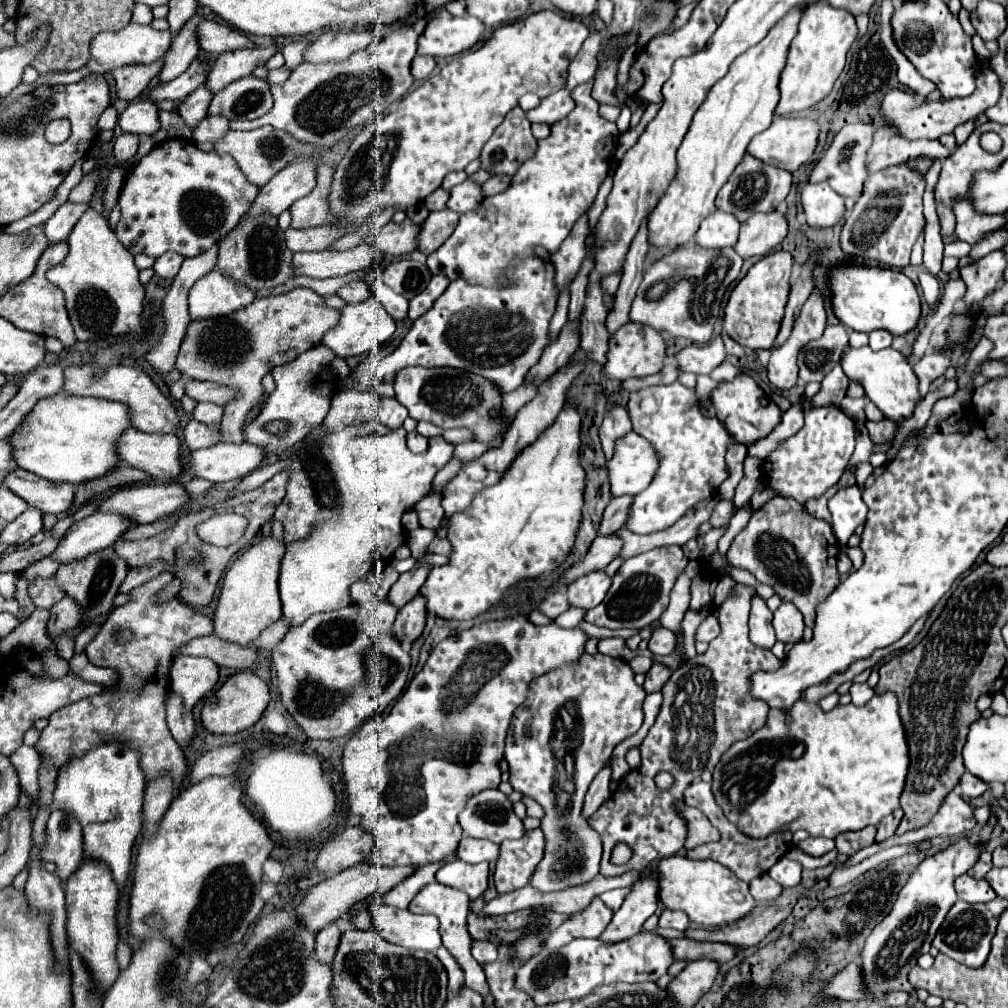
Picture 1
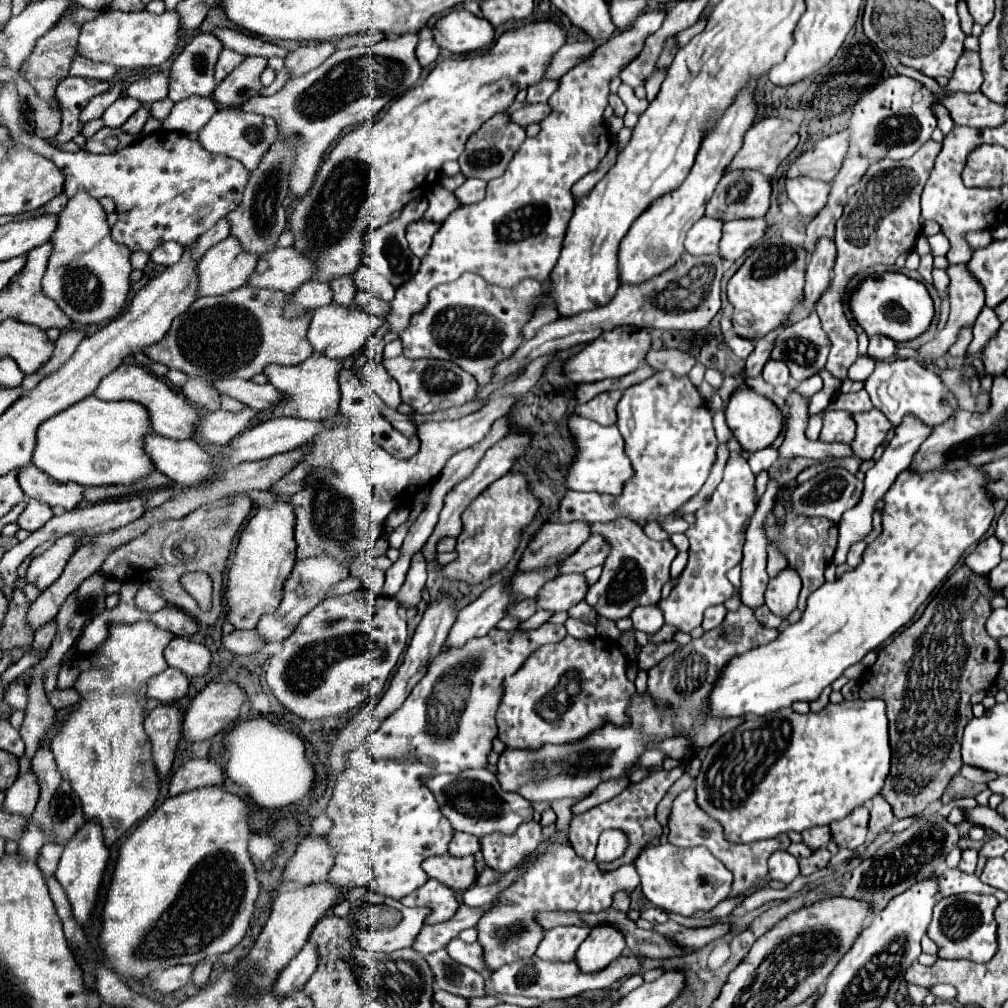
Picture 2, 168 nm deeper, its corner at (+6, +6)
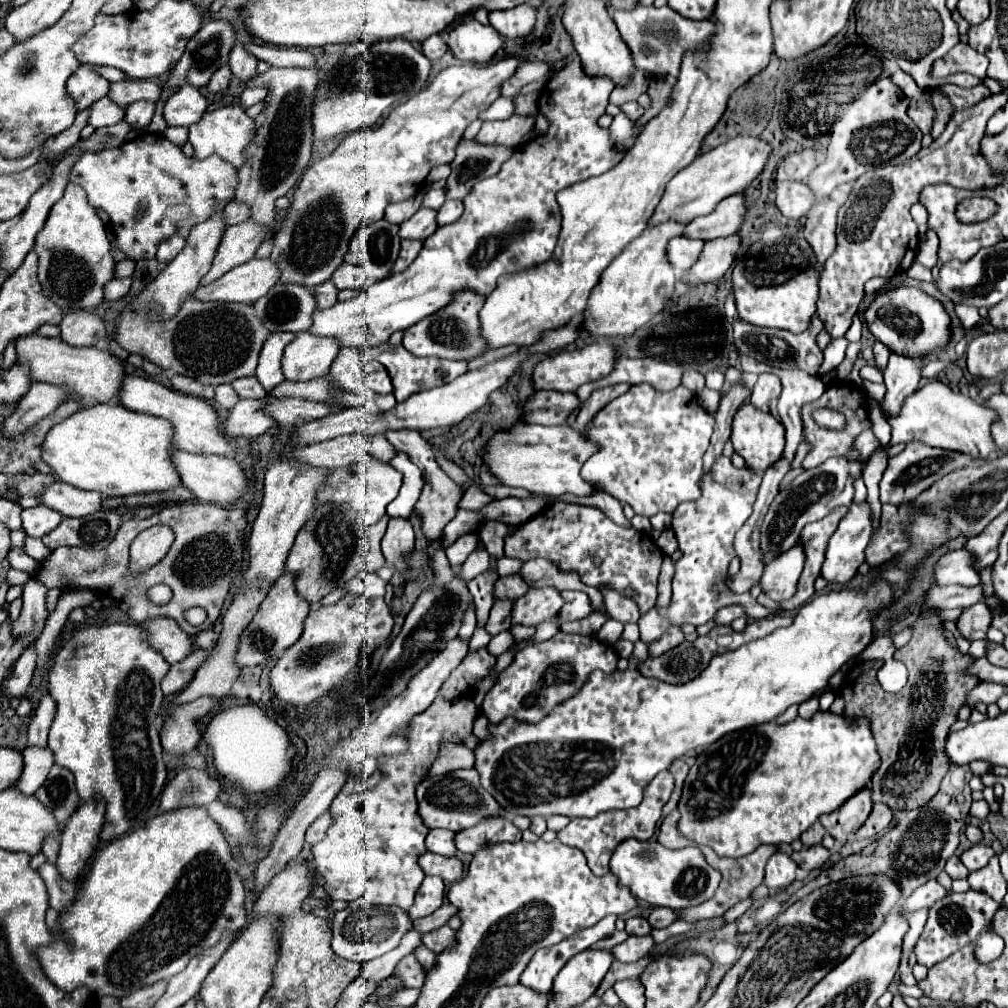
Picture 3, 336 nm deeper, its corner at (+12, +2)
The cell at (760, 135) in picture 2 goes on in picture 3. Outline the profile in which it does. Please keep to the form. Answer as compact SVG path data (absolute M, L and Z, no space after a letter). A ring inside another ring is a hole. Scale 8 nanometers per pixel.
M735 137L703 155L699 155L687 169L681 169L665 187L665 193L655 207L647 229L675 221L675 223L689 223L699 215L707 215L715 209L719 201L729 195L741 193L765 167L765 161L771 153L771 145L759 137Z

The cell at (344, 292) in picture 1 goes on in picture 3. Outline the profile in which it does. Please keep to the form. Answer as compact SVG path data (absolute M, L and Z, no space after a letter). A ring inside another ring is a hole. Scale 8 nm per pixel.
M331 281L317 285L313 289L313 295L315 295L315 301L317 301L317 309L327 309L327 307L337 303L337 287Z

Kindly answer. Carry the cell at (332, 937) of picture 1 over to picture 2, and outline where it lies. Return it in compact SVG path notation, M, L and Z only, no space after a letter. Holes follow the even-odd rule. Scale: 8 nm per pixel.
M307 943L301 949L301 953L297 953L297 957L293 957L293 961L289 961L289 965L281 971L273 991L277 995L285 995L285 993L289 993L293 989L303 987L309 981L309 977L315 973L317 963L319 963L319 957L317 957L315 945Z

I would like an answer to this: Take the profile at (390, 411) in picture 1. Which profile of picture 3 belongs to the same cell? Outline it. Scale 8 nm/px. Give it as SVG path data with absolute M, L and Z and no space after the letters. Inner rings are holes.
M367 361L363 365L363 375L365 375L365 385L381 395L387 395L393 391L391 385L391 377L387 373L387 369L383 365L379 365L379 361Z

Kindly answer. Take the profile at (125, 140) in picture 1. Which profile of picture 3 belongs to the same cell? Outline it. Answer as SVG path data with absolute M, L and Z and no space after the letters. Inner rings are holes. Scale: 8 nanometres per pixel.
M137 101L125 109L125 121L133 127L145 127L151 123L155 113L155 103L151 101Z

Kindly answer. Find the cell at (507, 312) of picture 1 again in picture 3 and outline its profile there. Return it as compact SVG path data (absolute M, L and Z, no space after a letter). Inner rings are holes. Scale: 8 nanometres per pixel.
M475 291L455 293L451 305L447 305L439 313L433 313L431 317L425 317L423 321L419 321L419 325L411 325L411 329L405 329L403 345L417 357L443 357L457 361L471 361L475 357L481 357L485 353L479 333L479 309L483 301L485 297Z

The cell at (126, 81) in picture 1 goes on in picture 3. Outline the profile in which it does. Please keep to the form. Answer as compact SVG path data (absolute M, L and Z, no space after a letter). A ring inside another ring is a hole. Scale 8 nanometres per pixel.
M87 109L79 111L77 117L75 117L75 121L73 121L73 125L71 125L67 131L63 131L63 133L59 133L59 135L47 139L45 145L43 145L41 157L43 157L43 159L47 159L47 157L49 157L49 159L51 159L51 157L59 157L59 155L63 155L67 149L71 149L71 147L79 141L81 129L87 125L87 113L89 113Z

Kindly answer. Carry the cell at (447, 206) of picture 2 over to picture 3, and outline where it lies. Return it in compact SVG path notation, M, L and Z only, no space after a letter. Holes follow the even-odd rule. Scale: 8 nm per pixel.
M427 207L419 209L411 219L407 219L399 225L399 237L425 241L437 229L435 215L437 215L437 211L433 211L433 209L427 209Z

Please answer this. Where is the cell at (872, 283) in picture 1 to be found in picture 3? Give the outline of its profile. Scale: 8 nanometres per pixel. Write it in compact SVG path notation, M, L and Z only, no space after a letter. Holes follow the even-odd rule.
M893 287L879 291L865 311L865 321L869 331L881 343L885 343L893 353L905 357L927 357L939 349L945 349L951 341L951 317L945 307L941 301L915 287Z

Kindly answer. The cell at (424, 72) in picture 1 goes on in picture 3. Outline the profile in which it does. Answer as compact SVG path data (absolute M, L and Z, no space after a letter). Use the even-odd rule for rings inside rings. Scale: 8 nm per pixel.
M431 35L431 37L429 37L427 41L423 41L421 45L423 45L425 57L431 59L431 61L443 57L443 55L449 51L449 49L447 49L447 43L445 43L445 39L443 39L441 35Z

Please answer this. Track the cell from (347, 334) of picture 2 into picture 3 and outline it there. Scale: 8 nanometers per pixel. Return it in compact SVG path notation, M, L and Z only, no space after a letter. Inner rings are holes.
M307 331L297 333L283 355L283 375L289 381L309 381L329 373L339 353L339 343L331 337L315 337Z

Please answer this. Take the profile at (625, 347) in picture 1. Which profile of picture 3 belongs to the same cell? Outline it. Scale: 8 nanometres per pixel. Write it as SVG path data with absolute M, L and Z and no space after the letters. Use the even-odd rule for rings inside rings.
M595 341L591 345L585 345L585 347L573 349L573 351L559 351L555 355L547 355L543 361L539 361L539 365L535 365L533 377L531 377L533 389L535 391L541 391L541 389L577 391L583 383L601 379L607 373L611 373L613 363L615 363L615 347L605 341Z

